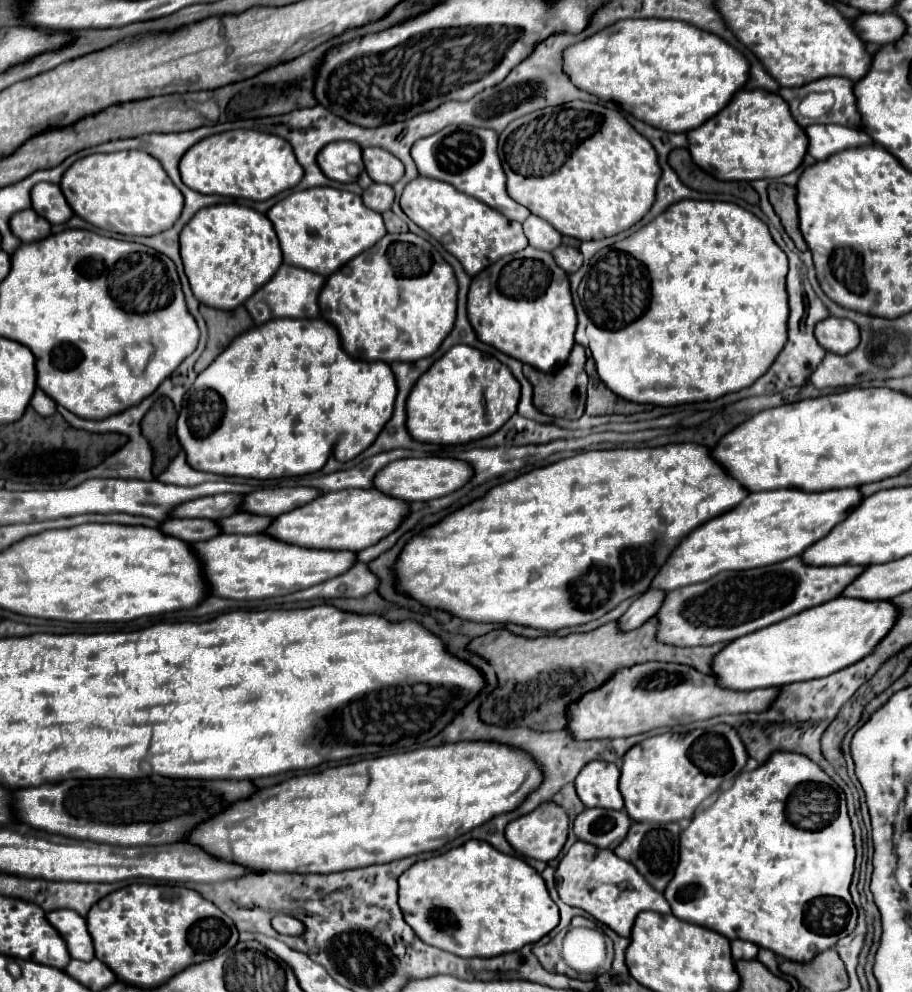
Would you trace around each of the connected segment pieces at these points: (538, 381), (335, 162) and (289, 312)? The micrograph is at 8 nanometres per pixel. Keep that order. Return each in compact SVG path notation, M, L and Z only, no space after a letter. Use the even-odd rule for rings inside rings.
M575 344L575 350L571 352L571 356L569 356L567 364L561 368L561 372L551 374L549 378L545 378L539 370L525 364L523 374L533 386L533 406L547 416L581 418L585 412L585 398L587 398L587 374L583 370L585 370L585 348L579 344Z
M331 142L317 156L323 174L337 182L355 182L365 170L361 160L361 146L355 142Z
M281 264L275 276L245 302L245 308L257 326L273 318L319 318L317 296L323 288L323 282L325 278L315 272L289 266L289 264ZM261 290L263 290L263 296L261 296Z

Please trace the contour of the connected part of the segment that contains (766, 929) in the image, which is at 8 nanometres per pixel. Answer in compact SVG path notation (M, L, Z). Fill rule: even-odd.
M791 752L771 754L757 770L741 772L733 786L721 792L713 806L693 816L691 824L681 832L679 864L665 888L673 914L685 922L715 928L729 940L747 940L787 960L809 962L813 958L811 946L817 952L833 948L839 938L853 932L857 922L857 908L849 894L855 846L845 814L843 790L837 784L833 786L833 780L813 760Z

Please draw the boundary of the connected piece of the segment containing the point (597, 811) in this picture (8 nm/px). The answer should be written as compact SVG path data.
M585 808L573 822L579 840L589 842L597 848L617 848L627 836L631 820L625 810L607 808Z

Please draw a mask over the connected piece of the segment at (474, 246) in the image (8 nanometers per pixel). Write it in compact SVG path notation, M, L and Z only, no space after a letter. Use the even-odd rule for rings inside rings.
M419 176L405 186L399 204L407 218L431 234L437 242L441 242L443 248L463 264L471 278L477 276L483 268L495 264L495 260L527 248L527 238L519 222L507 220L487 204L481 204L471 196L463 196L445 182Z

